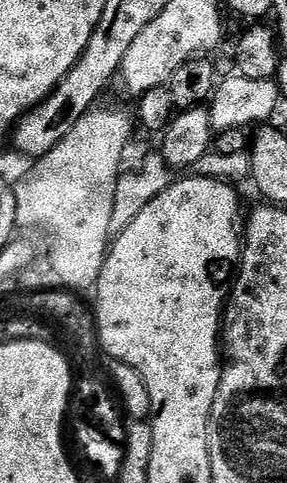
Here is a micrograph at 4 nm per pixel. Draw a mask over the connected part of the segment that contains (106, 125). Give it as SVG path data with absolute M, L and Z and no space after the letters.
M96 106L85 112L75 127L60 143L34 164L31 176L17 187L17 220L27 227L40 227L47 234L51 246L51 267L59 274L64 288L75 293L90 292L99 281L103 262L107 260L113 234L110 221L113 218L115 186L118 185L123 154L131 139L131 119L115 107Z

